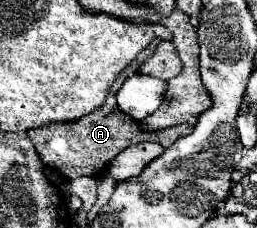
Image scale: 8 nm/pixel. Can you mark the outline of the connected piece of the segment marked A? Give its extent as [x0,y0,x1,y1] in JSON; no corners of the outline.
[27,39,193,181]

